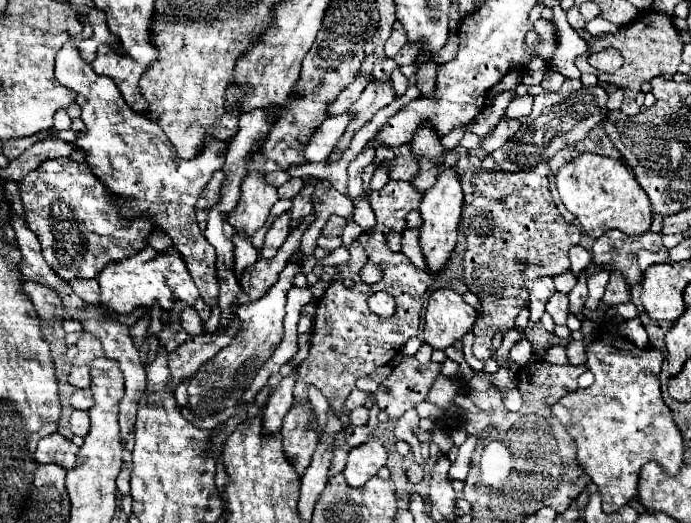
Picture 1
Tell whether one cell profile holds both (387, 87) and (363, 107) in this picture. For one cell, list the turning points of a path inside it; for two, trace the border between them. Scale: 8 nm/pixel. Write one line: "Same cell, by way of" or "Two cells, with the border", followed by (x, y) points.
Same cell, by way of (371, 108)

